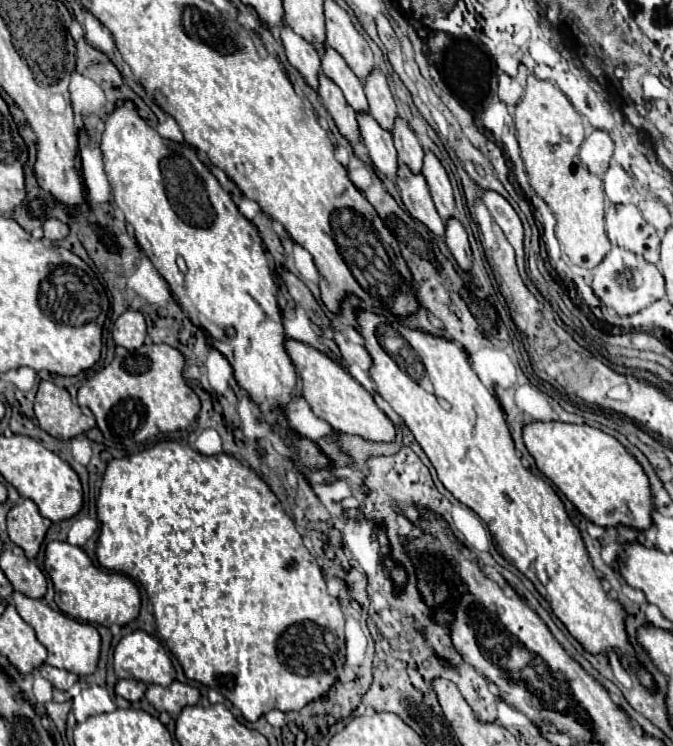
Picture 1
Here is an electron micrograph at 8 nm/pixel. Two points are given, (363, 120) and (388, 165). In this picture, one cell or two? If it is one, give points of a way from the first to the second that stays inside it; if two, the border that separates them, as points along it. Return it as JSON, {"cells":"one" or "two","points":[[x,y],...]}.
{"cells":"one","points":[[373,145]]}

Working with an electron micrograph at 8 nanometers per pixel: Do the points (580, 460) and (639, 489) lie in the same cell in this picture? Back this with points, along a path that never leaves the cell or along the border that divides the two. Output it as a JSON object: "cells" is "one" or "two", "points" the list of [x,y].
{"cells":"one","points":[[612,483]]}

